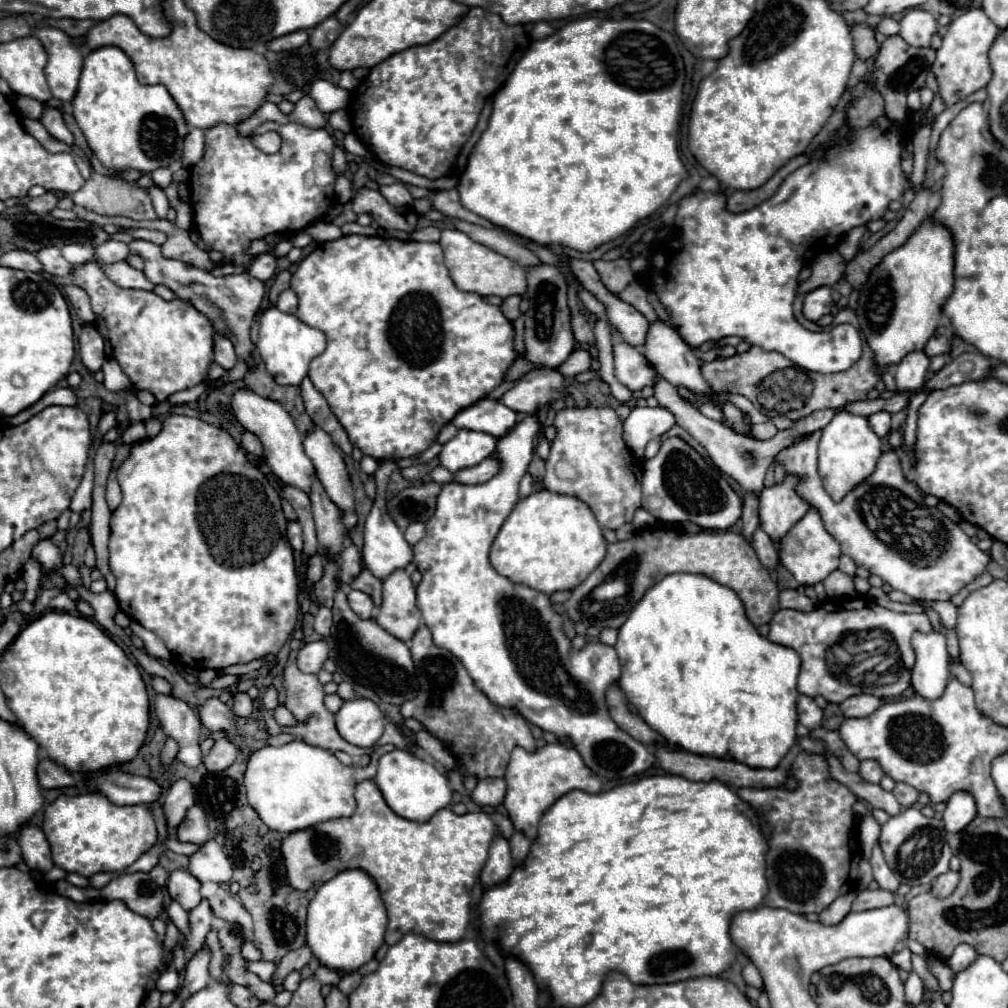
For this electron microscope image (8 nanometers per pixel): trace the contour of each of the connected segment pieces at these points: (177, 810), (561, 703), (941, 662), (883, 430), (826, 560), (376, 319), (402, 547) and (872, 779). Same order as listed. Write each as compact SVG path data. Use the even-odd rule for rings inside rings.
M178 779L170 785L164 799L164 815L172 827L178 827L186 811L194 805L194 791L186 779Z
M528 417L524 421L520 421L508 435L504 435L502 439L498 439L498 459L500 459L500 471L498 475L494 475L490 481L486 483L480 483L480 485L462 485L462 483L446 483L442 485L442 491L438 495L438 503L436 503L436 513L432 515L432 519L428 519L426 523L426 537L422 541L418 541L414 545L414 561L418 571L422 573L422 581L418 583L416 587L416 605L422 613L422 619L426 623L426 627L430 629L432 633L432 641L438 645L438 647L444 647L446 651L450 651L452 655L456 655L460 659L460 663L466 667L468 675L472 677L472 681L476 683L476 687L480 691L484 691L484 695L492 701L492 705L496 707L508 707L508 709L516 709L520 717L524 717L528 723L540 727L542 731L548 731L552 735L556 735L556 739L564 739L564 743L572 743L572 747L576 747L576 751L580 751L580 757L584 759L584 763L600 777L606 777L606 779L628 779L632 775L638 775L642 771L646 771L652 763L654 763L654 753L642 745L640 741L636 741L634 737L630 737L624 729L620 729L612 717L610 717L610 711L608 711L608 705L606 705L606 691L610 685L614 685L618 679L620 679L620 661L618 661L618 655L616 655L616 649L610 647L610 645L604 645L600 641L590 641L586 643L582 649L574 649L572 647L572 641L564 635L564 617L560 613L554 611L552 607L552 601L550 601L550 595L546 593L540 593L540 591L534 591L526 585L520 585L520 583L512 583L508 577L502 577L496 573L496 569L490 565L488 561L488 553L490 553L490 547L492 547L492 541L494 537L498 535L504 519L510 515L510 511L514 509L514 505L520 501L520 495L518 495L518 483L522 479L522 475L526 473L528 469L528 463L532 459L532 451L534 451L534 441L536 441L536 435L540 431L540 425L538 425L538 419L536 417Z
M932 629L930 633L916 631L912 635L916 665L912 669L912 687L924 699L938 699L950 679L946 637Z
M880 411L880 413L876 413L876 415L870 415L868 421L870 421L872 431L874 431L878 437L886 437L886 435L890 433L890 425L892 425L892 421L890 421L890 413Z
M810 509L790 531L788 535L780 541L780 559L782 565L794 575L794 579L800 585L816 585L822 583L832 571L838 569L838 559L840 559L840 545L836 539L824 529L820 515Z
M346 235L338 241L330 241L320 245L316 251L312 251L308 257L304 257L298 263L296 273L292 275L290 287L298 295L298 313L296 317L304 321L310 327L316 327L324 331L328 339L328 347L322 355L312 359L308 377L314 383L314 387L324 395L328 401L332 413L338 417L340 425L348 433L348 439L354 447L358 447L364 455L370 455L376 461L398 461L406 457L420 457L438 437L440 429L448 425L454 415L472 403L484 399L488 393L492 393L502 381L506 371L516 359L514 351L514 327L512 323L502 315L500 307L488 305L480 295L466 293L456 289L452 279L448 277L448 269L444 265L444 253L438 243L420 243L420 241L398 241L390 237L364 237L364 235Z
M382 493L376 495L374 507L366 517L362 557L364 567L378 579L386 579L396 569L406 569L406 565L412 561L412 547L396 523L392 523Z
M862 761L860 763L860 777L868 783L880 783L882 779L882 771L880 771L880 765L876 761Z

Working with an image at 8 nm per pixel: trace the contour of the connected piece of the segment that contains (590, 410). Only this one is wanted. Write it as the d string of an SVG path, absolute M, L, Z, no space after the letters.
M570 407L558 411L554 419L556 437L550 443L550 457L546 461L546 471L542 485L552 493L576 495L594 511L602 529L618 529L624 523L630 523L634 511L642 505L642 485L640 485L640 465L634 461L630 449L622 439L622 421L618 419L612 407Z

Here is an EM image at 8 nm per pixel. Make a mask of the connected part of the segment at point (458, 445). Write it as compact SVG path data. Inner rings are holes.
M460 429L458 435L442 447L438 459L442 467L456 473L460 469L474 467L486 457L494 455L494 449L496 449L496 439L492 435L472 429Z

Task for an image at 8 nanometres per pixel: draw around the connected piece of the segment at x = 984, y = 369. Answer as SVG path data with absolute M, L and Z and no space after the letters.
M964 353L964 355L956 357L956 359L952 359L948 365L944 365L932 377L928 377L928 381L922 385L922 389L934 391L934 389L960 385L960 383L966 383L966 381L984 379L988 375L988 371L992 369L992 365L994 363L984 355Z

